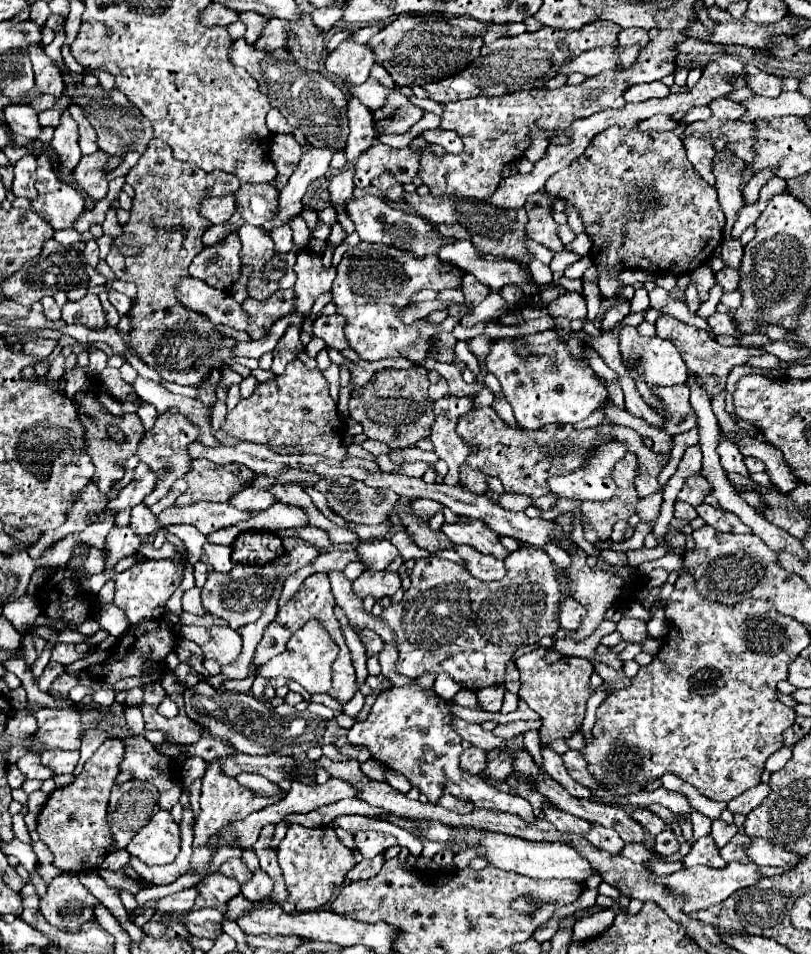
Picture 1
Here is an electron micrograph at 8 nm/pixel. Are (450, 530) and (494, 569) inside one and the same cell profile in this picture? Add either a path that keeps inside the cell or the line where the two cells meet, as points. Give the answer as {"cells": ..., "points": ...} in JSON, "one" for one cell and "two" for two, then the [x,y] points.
{"cells":"two","points":[[457,545],[467,544],[473,546],[474,548],[477,548],[480,552],[483,552],[484,554],[491,554],[496,558],[505,559]]}

